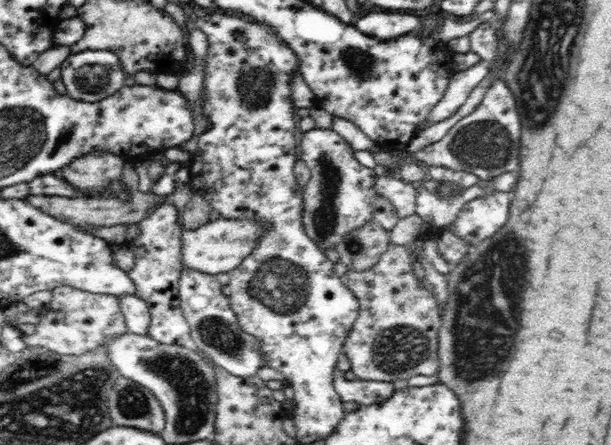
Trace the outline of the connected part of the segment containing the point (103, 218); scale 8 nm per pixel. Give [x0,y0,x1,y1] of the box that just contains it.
[26,160,166,226]

